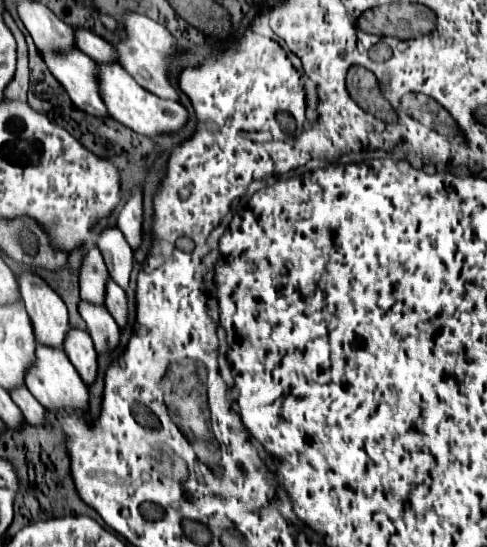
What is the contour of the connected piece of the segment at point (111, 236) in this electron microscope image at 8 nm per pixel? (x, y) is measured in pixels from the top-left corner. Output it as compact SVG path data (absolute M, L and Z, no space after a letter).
M116 226L104 228L96 238L96 246L104 256L110 276L126 290L132 272L132 248L122 232Z

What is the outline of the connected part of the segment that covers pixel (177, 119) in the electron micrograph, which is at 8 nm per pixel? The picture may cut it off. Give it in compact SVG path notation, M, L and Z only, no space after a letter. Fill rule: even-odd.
M98 62L96 68L98 68L98 88L108 108L108 114L118 122L122 122L124 126L132 128L138 134L154 136L162 132L180 130L186 124L188 112L176 100L158 98L152 92L144 90L130 74L126 74L126 70L122 70L122 66L118 66L118 62Z

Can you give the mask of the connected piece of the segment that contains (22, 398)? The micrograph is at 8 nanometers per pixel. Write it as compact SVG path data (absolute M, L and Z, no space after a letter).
M22 384L10 390L12 400L16 402L16 406L22 410L24 418L32 424L32 426L42 426L44 424L44 406L30 394L30 390Z

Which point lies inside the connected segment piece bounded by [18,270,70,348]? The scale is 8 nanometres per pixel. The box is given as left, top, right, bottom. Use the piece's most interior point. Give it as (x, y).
(48, 313)

